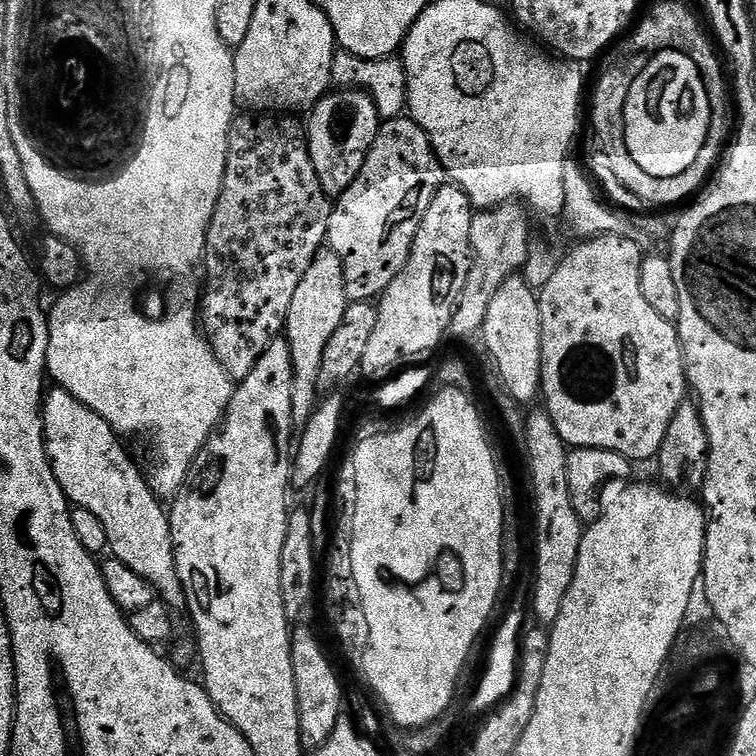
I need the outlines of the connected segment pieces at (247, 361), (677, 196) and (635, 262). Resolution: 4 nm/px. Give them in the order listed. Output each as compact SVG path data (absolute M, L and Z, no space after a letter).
M240 114L233 120L228 135L228 153L226 154L226 170L220 197L216 203L216 209L212 215L212 221L208 227L208 237L204 247L204 275L206 279L202 284L202 328L208 338L208 345L214 350L218 362L226 370L226 374L239 382L245 380L258 366L258 360L262 354L274 343L281 339L284 323L290 314L290 302L298 291L298 284L302 278L306 278L306 270L310 270L310 262L314 262L314 254L318 254L325 247L328 239L328 227L330 226L330 214L333 201L322 190L322 182L318 182L318 174L314 174L314 162L310 162L310 150L308 149L308 129L299 119L288 114Z
M716 80L716 84L712 84L712 88L716 88L716 92L712 92L712 104L715 107L715 111L710 114L708 137L702 146L702 150L698 154L698 158L694 162L694 166L690 166L688 172L678 174L674 178L654 178L650 174L644 176L646 170L640 172L642 166L636 168L638 162L632 164L634 158L628 160L630 156L609 156L606 158L606 162L608 162L612 168L616 168L617 179L615 183L619 185L619 187L622 186L630 195L637 196L642 203L653 204L653 209L668 210L673 206L678 206L674 204L681 203L680 205L683 205L685 202L691 201L693 197L709 183L710 177L717 171L718 165L722 160L721 157L716 155L716 148L724 152L730 140L730 136L724 133L724 128L727 128L730 132L732 132L734 128L732 120L724 124L724 93L729 91L730 88L720 88L720 80Z
M595 236L578 243L576 249L568 257L561 259L556 271L551 275L550 282L544 289L538 292L540 298L540 317L542 318L542 389L543 407L548 416L554 422L558 434L569 449L574 448L601 448L602 450L614 450L622 454L628 460L651 461L662 446L662 438L666 438L666 430L670 430L670 420L678 410L678 406L685 403L688 378L684 375L684 351L680 345L680 334L677 325L671 320L662 318L646 302L642 294L642 262L645 253L632 241L626 238L614 236Z

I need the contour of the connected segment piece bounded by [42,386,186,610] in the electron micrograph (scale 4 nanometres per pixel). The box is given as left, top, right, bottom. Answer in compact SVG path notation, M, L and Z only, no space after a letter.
M53 387L44 397L42 405L44 418L44 445L48 451L48 461L52 463L54 478L58 478L58 486L68 495L69 501L77 508L90 510L90 514L98 517L102 527L106 529L108 539L108 552L115 559L120 560L134 574L140 574L154 586L157 597L169 604L174 610L185 607L184 587L178 578L176 569L176 555L174 554L174 542L172 541L172 527L168 521L168 512L162 505L161 497L152 491L149 477L140 473L138 465L132 461L130 453L124 449L125 441L113 430L110 422L94 410L82 406L74 394L70 394L65 388Z

